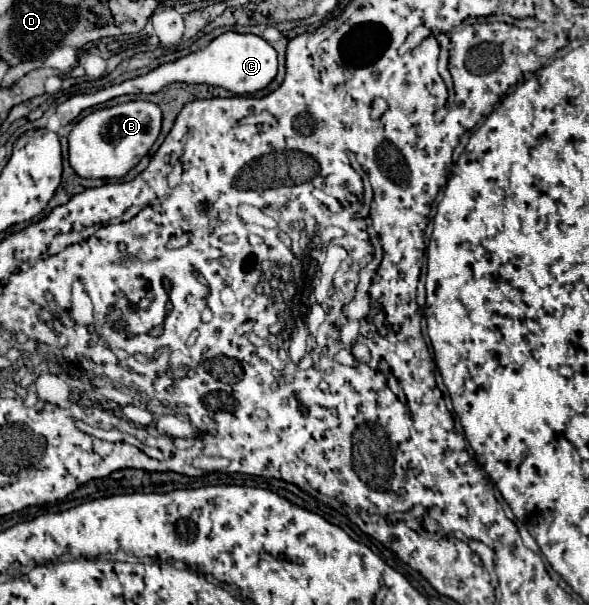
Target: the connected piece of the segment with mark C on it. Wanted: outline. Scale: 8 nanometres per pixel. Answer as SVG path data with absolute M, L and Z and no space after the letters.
M225 32L221 36L217 36L215 40L211 40L205 48L197 50L197 52L191 52L183 58L177 58L173 62L167 62L167 64L161 64L157 66L155 70L139 76L139 78L131 78L131 80L125 80L123 84L115 84L115 86L109 86L109 88L103 88L103 90L97 90L93 94L77 94L77 96L71 96L69 100L65 100L63 104L57 106L57 116L61 118L63 124L69 124L73 122L83 110L91 108L91 106L97 106L97 104L103 104L111 98L117 98L117 96L123 96L123 94L137 94L139 92L145 92L145 94L151 94L151 92L159 92L161 88L173 84L173 82L187 82L187 84L211 84L211 86L221 86L221 88L227 88L235 94L251 94L251 92L257 92L257 90L263 90L277 74L277 52L273 50L273 46L269 42L265 42L263 38L255 36L255 34L239 34L239 32Z

